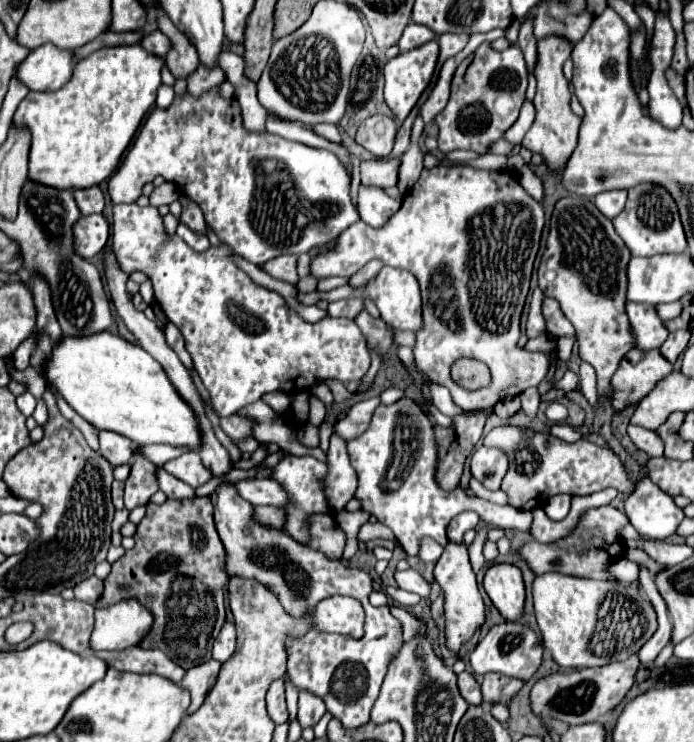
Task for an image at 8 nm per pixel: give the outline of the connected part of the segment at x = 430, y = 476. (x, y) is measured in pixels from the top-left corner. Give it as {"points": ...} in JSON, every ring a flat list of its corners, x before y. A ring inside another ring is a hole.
{"points":[[407,396,391,406,379,404,373,412,369,428,347,442,347,454,351,458,351,466,359,476,355,498,361,502,361,510,369,512,381,524,391,528,395,538,403,544,407,556,419,556,423,538,433,538,445,548,449,542,449,522,457,514,467,510,477,512,481,522,491,528,517,528,527,532,531,526,531,512,515,510,511,506,499,506,477,496,467,496,461,488,445,492,437,486,433,422,427,418,421,406]]}

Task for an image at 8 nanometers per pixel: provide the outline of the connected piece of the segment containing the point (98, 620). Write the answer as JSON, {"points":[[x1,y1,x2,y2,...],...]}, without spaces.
{"points":[[127,598,105,608,97,608,91,648,123,650,129,646,137,646,143,636,149,634,151,626,153,616,137,598]]}

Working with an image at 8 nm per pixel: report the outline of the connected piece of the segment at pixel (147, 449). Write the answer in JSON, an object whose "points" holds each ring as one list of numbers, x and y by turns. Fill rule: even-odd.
{"points":[[151,444,151,446,135,446,133,456,139,454,139,452,147,454,147,460,155,462,155,466,163,466,163,462,177,458,179,454,183,454,187,450,185,448,171,448,171,446,165,446,165,444]]}

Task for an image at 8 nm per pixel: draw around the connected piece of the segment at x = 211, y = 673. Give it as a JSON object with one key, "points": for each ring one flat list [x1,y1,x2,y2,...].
{"points":[[209,660,209,662,199,664,199,666,185,672,185,676,181,680,181,686,191,692,191,706,187,710,189,714,195,712,203,704,207,692,211,690,211,686,217,680,219,668,221,668,221,664,217,660]]}

